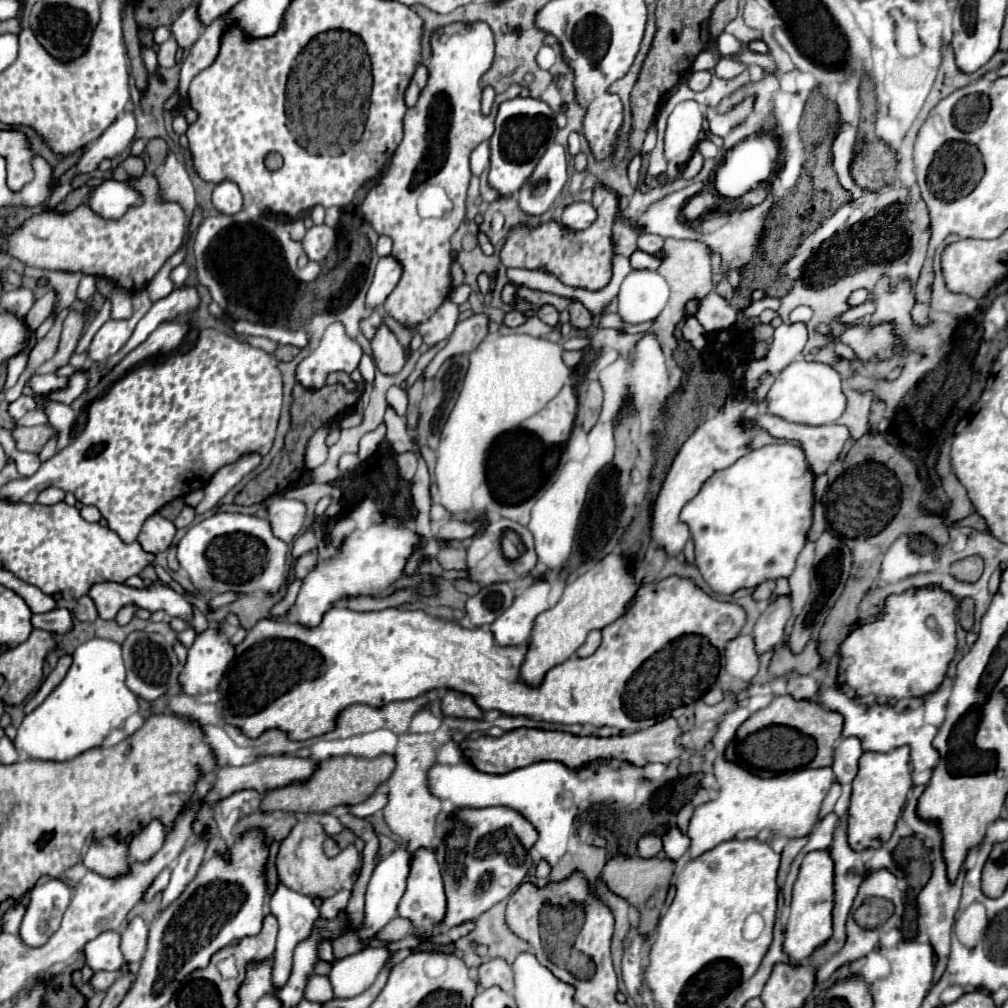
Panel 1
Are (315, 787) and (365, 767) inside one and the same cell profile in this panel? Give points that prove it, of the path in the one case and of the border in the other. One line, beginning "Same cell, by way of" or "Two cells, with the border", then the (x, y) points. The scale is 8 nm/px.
Same cell, by way of (341, 780)

